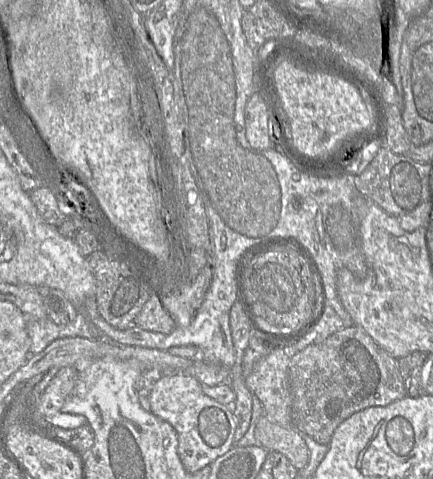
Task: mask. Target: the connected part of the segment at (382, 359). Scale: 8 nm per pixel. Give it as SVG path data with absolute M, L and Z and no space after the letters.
M353 325L345 327L342 330L328 336L321 342L307 346L302 351L296 353L289 361L289 387L292 398L292 426L300 433L306 433L317 443L329 445L336 428L354 413L374 406L387 406L392 402L403 399L407 396L400 371L398 361L389 355L381 346L379 346L360 326Z

